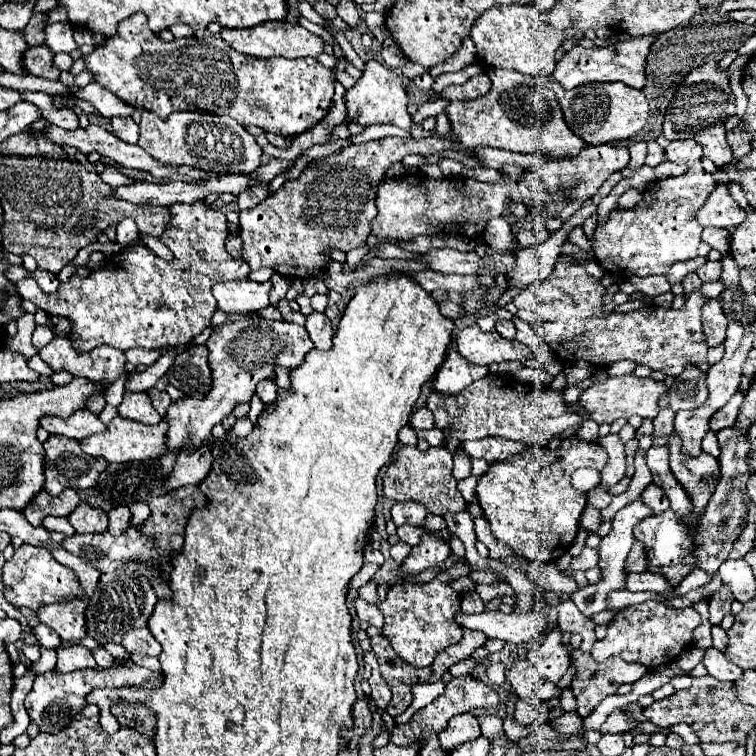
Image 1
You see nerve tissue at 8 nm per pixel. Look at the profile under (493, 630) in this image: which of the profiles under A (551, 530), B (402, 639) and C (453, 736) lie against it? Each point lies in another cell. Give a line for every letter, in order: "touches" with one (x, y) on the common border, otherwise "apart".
A: apart
B: touches (455, 621)
C: apart

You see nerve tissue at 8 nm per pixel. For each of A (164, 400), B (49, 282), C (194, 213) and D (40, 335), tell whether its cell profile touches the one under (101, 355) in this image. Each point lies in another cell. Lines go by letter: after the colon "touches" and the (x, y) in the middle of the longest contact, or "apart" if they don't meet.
A: apart
B: apart
C: touches (93, 348)
D: touches (46, 343)

